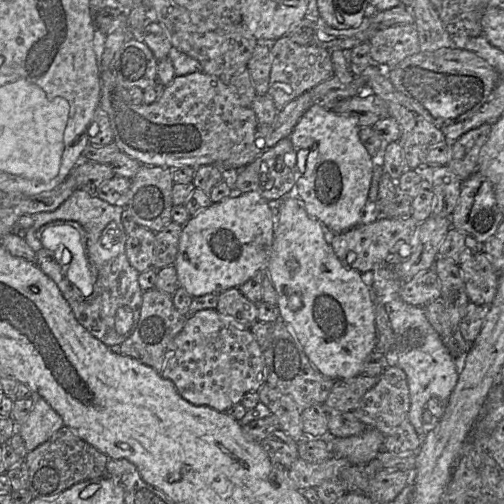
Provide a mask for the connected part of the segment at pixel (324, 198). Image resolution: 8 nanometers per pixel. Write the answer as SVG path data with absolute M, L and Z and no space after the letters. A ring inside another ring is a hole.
M312 104L289 135L297 155L296 195L305 203L307 214L320 221L328 229L327 232L342 233L362 223L374 163L378 159L373 159L364 147L359 138L359 129L359 125L352 118Z

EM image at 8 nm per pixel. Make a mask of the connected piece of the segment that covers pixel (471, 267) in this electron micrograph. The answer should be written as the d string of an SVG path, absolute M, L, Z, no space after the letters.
M485 253L473 255L459 265L470 302L489 306L498 289L499 275Z

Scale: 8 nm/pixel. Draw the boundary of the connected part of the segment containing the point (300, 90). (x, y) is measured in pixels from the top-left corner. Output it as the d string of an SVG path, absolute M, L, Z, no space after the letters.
M285 36L271 43L271 69L266 94L272 99L277 111L291 100L334 76L330 52L319 46L299 45Z

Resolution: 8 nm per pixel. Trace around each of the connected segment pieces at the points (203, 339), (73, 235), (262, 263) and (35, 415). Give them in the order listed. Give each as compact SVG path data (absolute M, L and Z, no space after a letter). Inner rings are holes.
M204 309L187 317L183 329L172 342L172 351L161 375L172 381L189 403L226 413L234 405L241 404L247 393L261 389L266 382L267 368L263 350L249 328L238 325L232 317L220 314L216 309Z
M76 222L52 223L37 232L37 238L46 250L56 252L52 257L66 261L72 269L72 284L89 298L94 293L95 279L85 247L84 231ZM84 286L84 287L83 287Z
M256 192L226 197L191 216L183 225L174 262L179 285L190 296L219 294L238 288L261 269L267 269L272 253L277 203Z
M43 398L35 401L27 420L19 425L15 432L23 438L28 452L48 441L58 430L64 427L62 417Z

